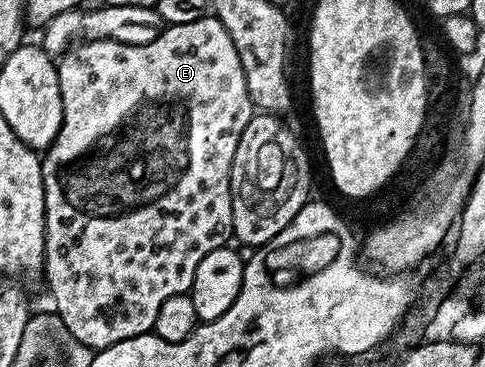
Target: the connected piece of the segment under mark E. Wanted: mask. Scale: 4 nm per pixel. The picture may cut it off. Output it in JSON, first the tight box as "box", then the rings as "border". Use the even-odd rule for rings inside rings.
{"box":[40,16,254,351],"border":[[[205,16],[190,24],[165,25],[161,35],[150,44],[131,46],[112,39],[81,41],[65,50],[58,62],[60,91],[62,92],[62,124],[58,136],[43,155],[40,167],[44,181],[44,269],[42,278],[48,281],[52,302],[60,313],[59,321],[69,330],[71,337],[93,351],[105,350],[122,340],[130,340],[139,334],[147,334],[156,325],[158,308],[162,308],[170,296],[187,294],[194,284],[194,272],[198,264],[210,252],[228,246],[232,232],[232,193],[230,172],[234,164],[234,152],[246,124],[250,124],[254,107],[246,88],[246,76],[242,72],[242,60],[238,60],[238,48],[230,40],[230,32],[215,16]]]}

